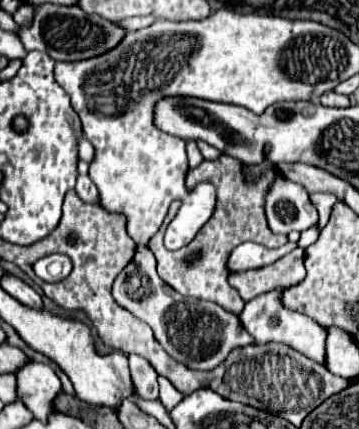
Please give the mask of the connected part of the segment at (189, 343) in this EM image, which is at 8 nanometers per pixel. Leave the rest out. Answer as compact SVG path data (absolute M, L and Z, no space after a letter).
M137 247L133 259L113 283L113 297L121 307L153 329L155 339L175 361L187 365L189 369L211 371L227 359L231 349L253 343L247 329L243 329L239 315L225 311L217 303L185 297L171 289L165 281L151 279L151 265L155 265L155 257L149 247Z

